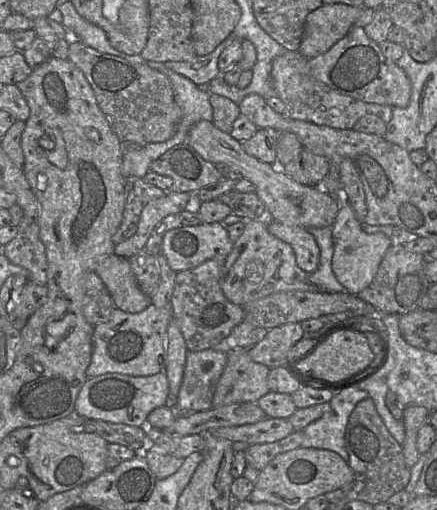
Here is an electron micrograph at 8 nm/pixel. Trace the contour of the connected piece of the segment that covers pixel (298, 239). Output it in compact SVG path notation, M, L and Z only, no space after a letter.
M267 221L268 231L293 248L297 265L305 272L314 272L320 261L320 250L314 236L304 227L278 221Z

